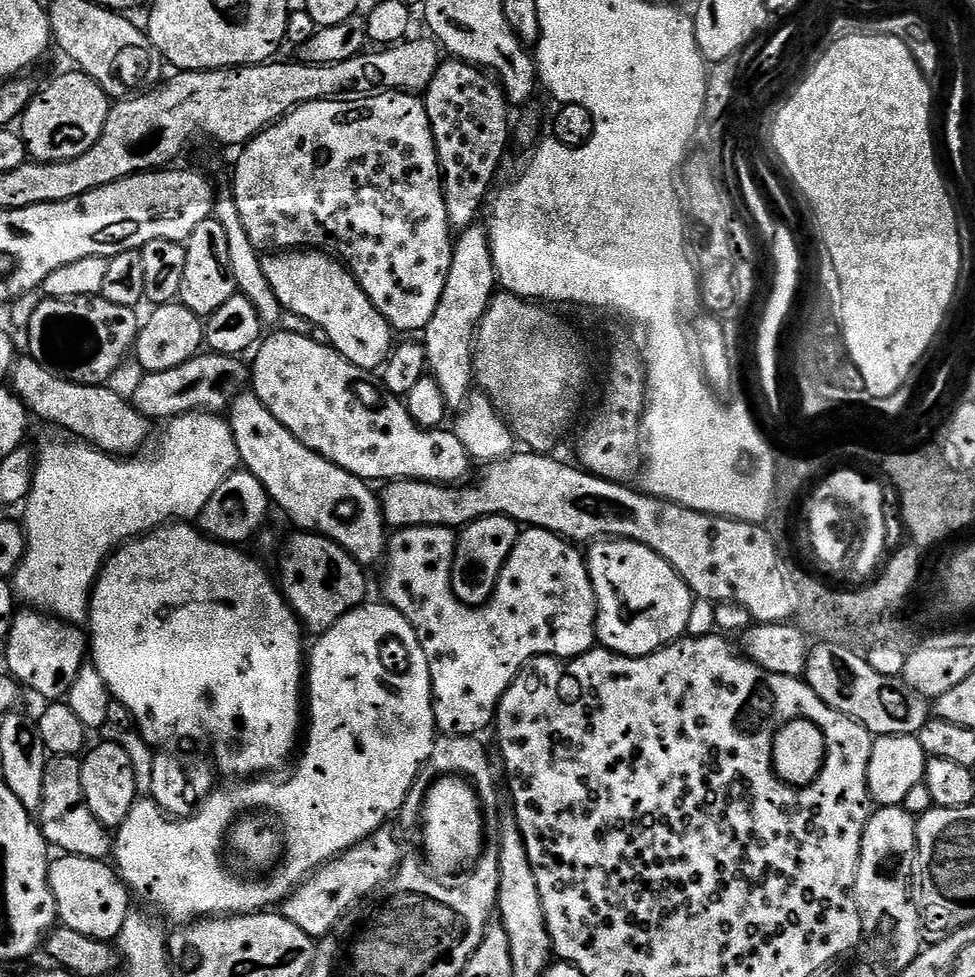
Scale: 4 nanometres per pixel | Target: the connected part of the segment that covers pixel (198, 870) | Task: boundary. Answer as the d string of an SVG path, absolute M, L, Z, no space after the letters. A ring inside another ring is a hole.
M365 602L353 612L341 616L340 621L326 629L321 636L315 637L310 651L306 656L306 731L302 736L302 747L291 765L292 773L285 780L268 780L272 778L244 778L239 782L228 782L225 788L217 787L208 793L204 803L196 809L193 816L187 818L169 818L151 798L137 799L130 814L120 823L114 832L114 843L111 855L116 856L114 867L120 874L121 880L127 886L129 893L148 904L157 904L177 925L183 926L197 918L219 918L221 916L242 916L245 912L262 912L279 905L298 885L304 883L317 868L327 864L328 861L362 842L370 831L368 825L368 788L372 784L372 825L373 829L385 827L389 823L388 816L395 817L404 805L410 786L420 773L420 766L430 756L434 742L438 738L434 710L432 709L432 683L430 682L430 666L426 662L426 654L422 654L422 646L416 639L416 632L406 622L406 618L398 610L394 610L386 602L371 604ZM392 636L400 643L404 651L404 661L401 662L401 672L388 672L384 669L384 660L380 655L384 647L391 642Z

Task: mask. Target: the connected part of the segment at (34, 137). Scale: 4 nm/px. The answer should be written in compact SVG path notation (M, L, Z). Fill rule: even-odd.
M71 70L56 76L44 89L37 91L18 121L20 139L28 147L28 155L41 164L70 162L80 158L98 142L102 126L106 126L110 98L85 72Z

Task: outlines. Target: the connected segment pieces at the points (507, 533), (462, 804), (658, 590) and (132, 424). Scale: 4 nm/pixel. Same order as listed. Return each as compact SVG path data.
M483 516L459 529L452 559L452 589L463 604L478 608L488 602L521 531L521 525L508 516Z
M439 777L429 785L421 809L420 830L424 840L425 859L433 873L447 876L462 867L473 863L483 855L484 814L475 788L463 777Z
M601 538L587 549L586 559L596 599L596 638L609 652L649 656L687 633L692 591L654 550L633 540Z
M27 354L21 355L12 365L10 388L35 419L37 416L48 424L57 424L72 435L69 437L90 444L99 452L106 452L110 456L131 458L137 455L154 428L153 421L142 416L125 397L123 400L112 386L75 384L63 380Z

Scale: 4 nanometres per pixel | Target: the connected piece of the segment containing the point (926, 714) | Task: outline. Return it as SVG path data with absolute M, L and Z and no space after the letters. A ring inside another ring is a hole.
M817 643L809 651L803 679L807 680L814 694L818 694L822 702L826 702L826 706L854 718L859 724L870 729L873 737L916 736L921 726L930 719L930 704L922 694L918 694L900 676L878 674L878 670L874 670L874 666L870 666L870 662L859 651L844 648L841 644Z

